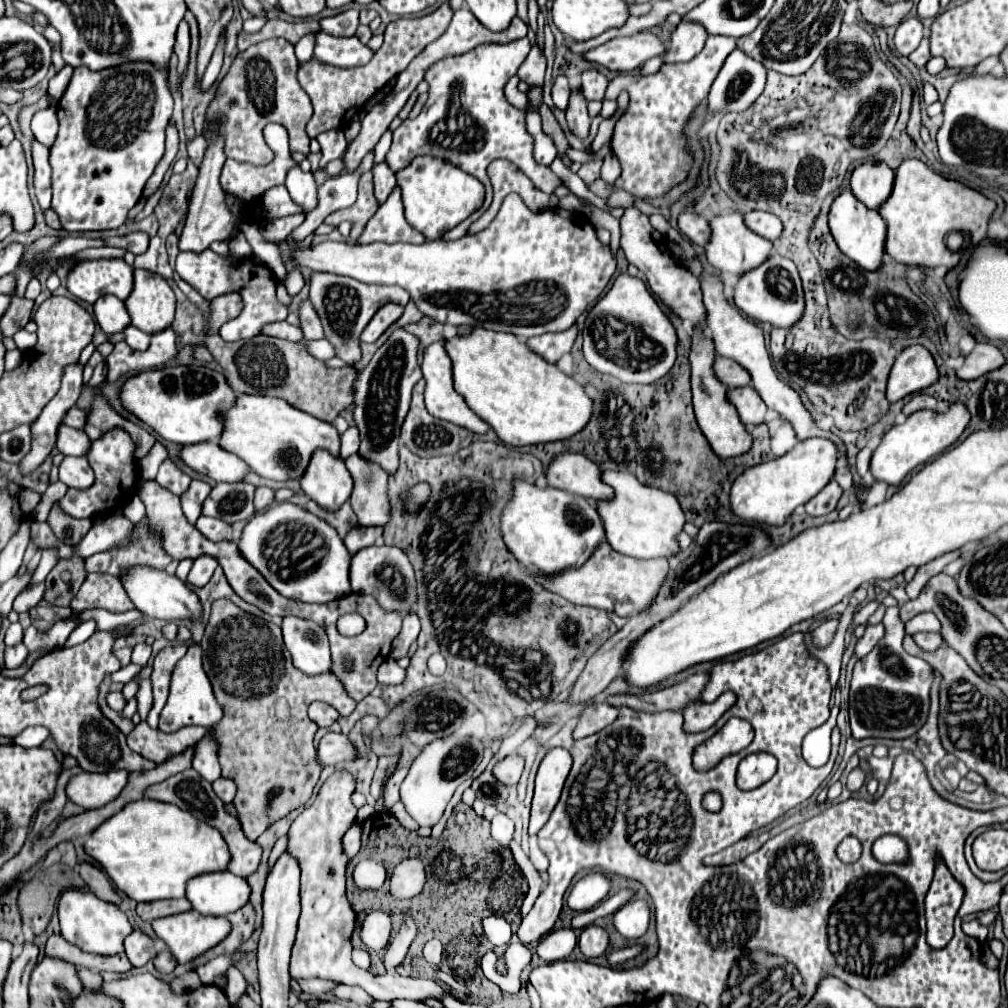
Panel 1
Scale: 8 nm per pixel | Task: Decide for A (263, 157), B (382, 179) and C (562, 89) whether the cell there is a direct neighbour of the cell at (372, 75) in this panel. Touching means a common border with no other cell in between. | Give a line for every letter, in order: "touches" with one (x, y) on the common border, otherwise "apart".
A: touches (308, 97)
B: apart
C: apart

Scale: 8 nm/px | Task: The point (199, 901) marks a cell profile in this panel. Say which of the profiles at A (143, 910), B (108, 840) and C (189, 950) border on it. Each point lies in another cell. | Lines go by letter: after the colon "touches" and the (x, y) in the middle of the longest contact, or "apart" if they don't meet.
A: touches (188, 901)
B: touches (199, 875)
C: touches (208, 915)

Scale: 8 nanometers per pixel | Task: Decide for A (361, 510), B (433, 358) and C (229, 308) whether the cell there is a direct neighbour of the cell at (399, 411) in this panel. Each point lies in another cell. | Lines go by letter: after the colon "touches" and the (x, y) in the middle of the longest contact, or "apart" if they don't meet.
A: touches (374, 463)
B: touches (420, 371)
C: touches (352, 387)

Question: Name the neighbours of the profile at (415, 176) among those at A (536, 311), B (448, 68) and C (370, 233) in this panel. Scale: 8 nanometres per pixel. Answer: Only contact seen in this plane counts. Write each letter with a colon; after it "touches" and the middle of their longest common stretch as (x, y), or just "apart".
A: touches (433, 239)
B: touches (455, 166)
C: touches (406, 218)

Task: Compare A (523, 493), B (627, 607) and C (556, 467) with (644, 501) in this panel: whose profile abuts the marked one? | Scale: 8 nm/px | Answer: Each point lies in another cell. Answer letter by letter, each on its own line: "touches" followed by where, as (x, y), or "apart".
A: touches (601, 520)
B: touches (631, 555)
C: touches (608, 485)

